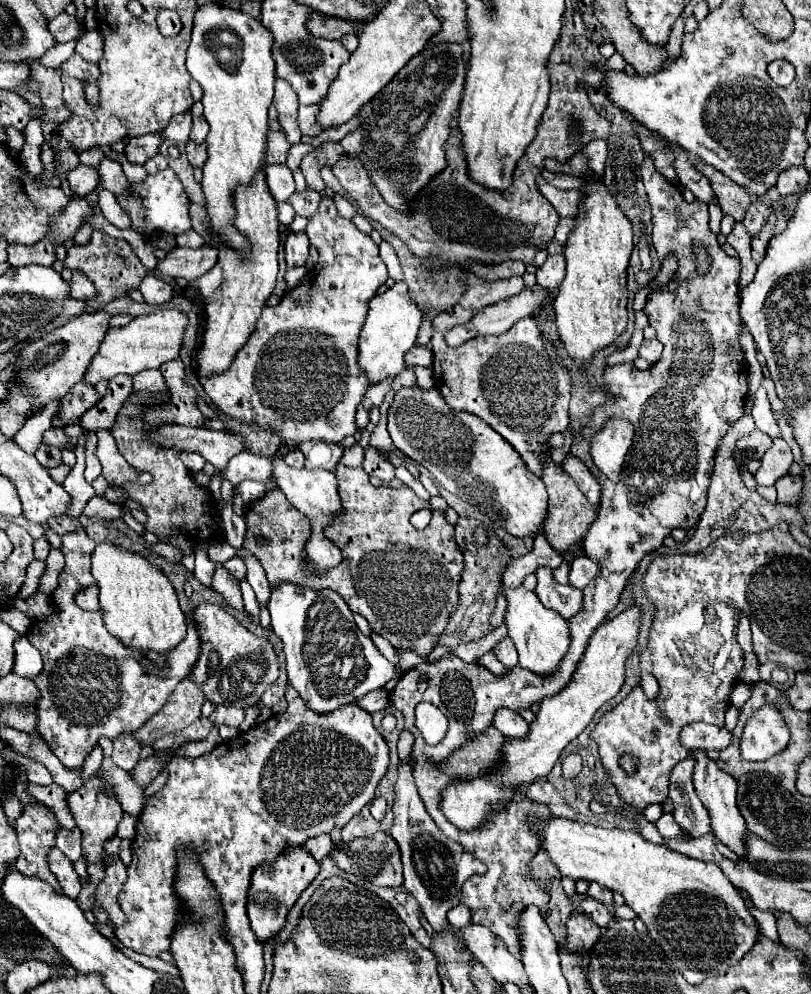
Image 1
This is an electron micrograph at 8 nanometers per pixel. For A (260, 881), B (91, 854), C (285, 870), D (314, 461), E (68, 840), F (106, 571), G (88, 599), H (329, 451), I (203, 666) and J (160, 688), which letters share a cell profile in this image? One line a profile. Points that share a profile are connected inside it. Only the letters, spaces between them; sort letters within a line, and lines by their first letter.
A C
B
D H
E
F
G
I
J

